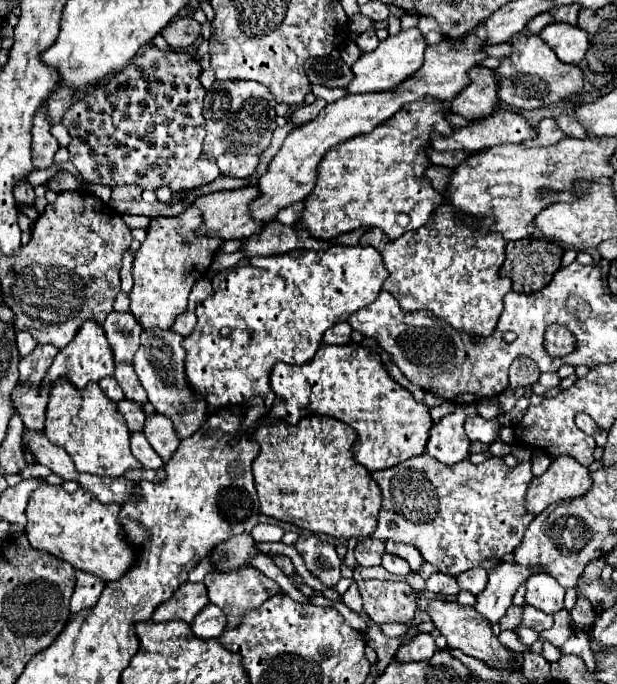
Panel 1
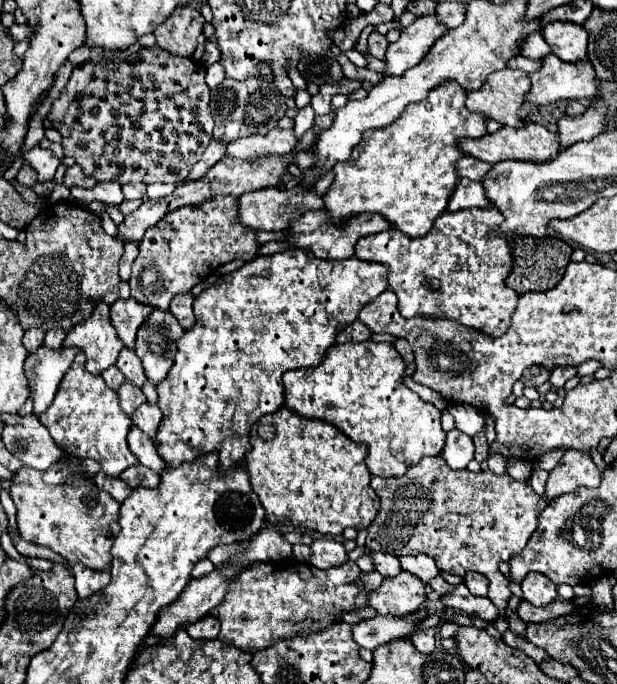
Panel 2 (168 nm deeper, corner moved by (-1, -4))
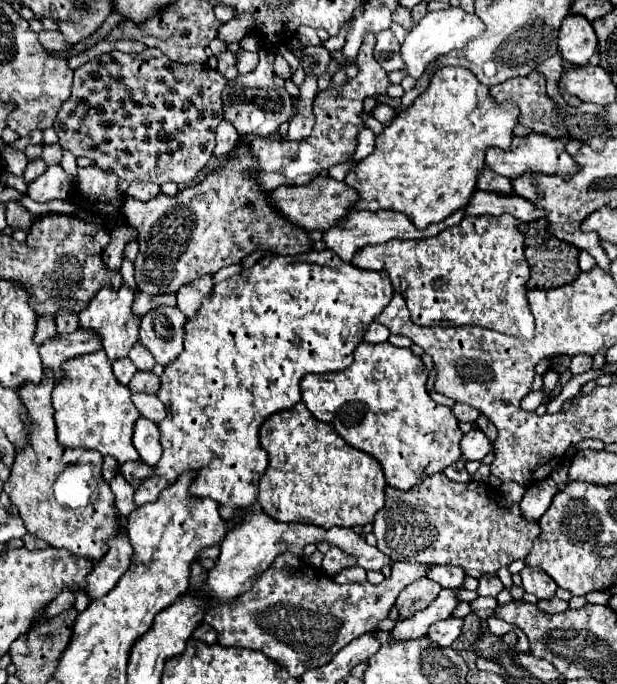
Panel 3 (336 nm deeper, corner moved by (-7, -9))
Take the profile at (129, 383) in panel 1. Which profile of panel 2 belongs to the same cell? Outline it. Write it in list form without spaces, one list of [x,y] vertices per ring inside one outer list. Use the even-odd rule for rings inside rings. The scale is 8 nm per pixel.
[[[123,347],[119,353],[119,359],[117,359],[117,367],[125,375],[125,379],[129,379],[137,387],[143,387],[145,373],[141,367],[141,359],[137,359],[135,351],[129,351],[127,347]]]

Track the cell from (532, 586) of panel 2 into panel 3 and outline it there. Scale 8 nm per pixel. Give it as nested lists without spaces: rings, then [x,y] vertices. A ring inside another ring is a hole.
[[[525,566],[519,574],[523,578],[523,590],[525,592],[535,594],[539,600],[551,600],[555,596],[557,584],[545,572],[539,572],[535,568]]]

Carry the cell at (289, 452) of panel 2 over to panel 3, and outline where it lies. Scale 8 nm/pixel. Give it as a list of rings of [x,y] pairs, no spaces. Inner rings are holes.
[[[303,402],[269,416],[259,430],[259,442],[261,448],[267,450],[269,466],[259,482],[257,502],[263,512],[275,518],[277,522],[311,522],[325,530],[333,526],[353,528],[371,524],[377,510],[383,508],[383,492],[387,484],[379,462],[371,454],[349,446],[343,438],[337,436],[331,424],[315,420]]]

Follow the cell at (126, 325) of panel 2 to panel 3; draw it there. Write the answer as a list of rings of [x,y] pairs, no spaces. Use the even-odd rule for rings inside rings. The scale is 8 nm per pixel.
[[[137,292],[133,300],[133,316],[143,318],[149,310],[159,306],[175,306],[175,296],[143,296],[143,292]]]

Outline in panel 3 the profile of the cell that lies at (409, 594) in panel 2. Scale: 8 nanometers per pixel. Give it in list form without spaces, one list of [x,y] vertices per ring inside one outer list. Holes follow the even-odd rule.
[[[421,578],[421,580],[405,586],[395,602],[395,608],[399,610],[399,618],[405,620],[405,618],[413,616],[415,612],[427,608],[437,598],[439,592],[441,592],[441,586],[429,578]]]

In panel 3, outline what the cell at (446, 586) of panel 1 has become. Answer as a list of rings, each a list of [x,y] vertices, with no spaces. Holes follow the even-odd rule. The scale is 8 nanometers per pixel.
[[[475,598],[475,600],[471,602],[471,610],[473,610],[481,620],[487,620],[487,618],[493,616],[497,605],[498,601],[496,598]]]

